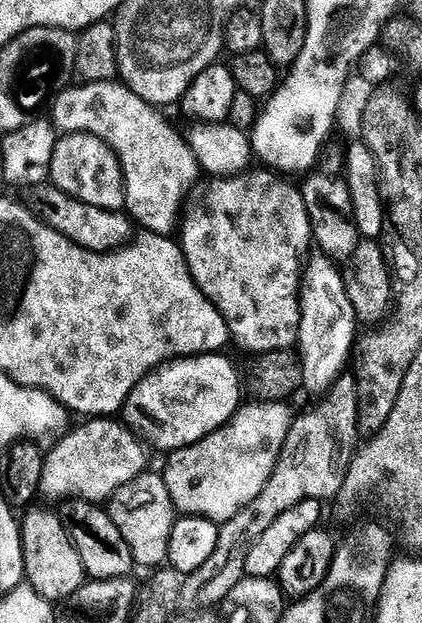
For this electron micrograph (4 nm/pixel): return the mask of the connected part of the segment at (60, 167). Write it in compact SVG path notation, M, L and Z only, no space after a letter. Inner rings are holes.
M69 133L56 140L49 181L61 192L95 208L110 211L124 208L123 172L119 160L104 141L91 133Z

